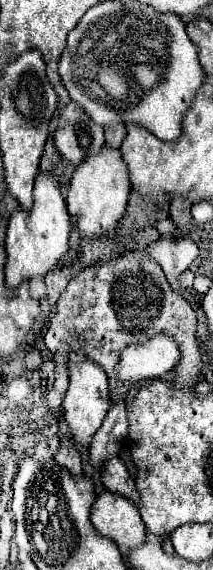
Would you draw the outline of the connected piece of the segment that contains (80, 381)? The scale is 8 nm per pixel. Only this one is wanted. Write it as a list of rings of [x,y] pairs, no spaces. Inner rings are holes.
[[[80,362],[78,366],[70,368],[70,386],[62,402],[64,420],[68,424],[70,436],[74,442],[88,446],[96,430],[102,426],[108,410],[110,410],[110,390],[106,384],[106,374],[102,374],[100,366],[94,366],[92,362]]]

